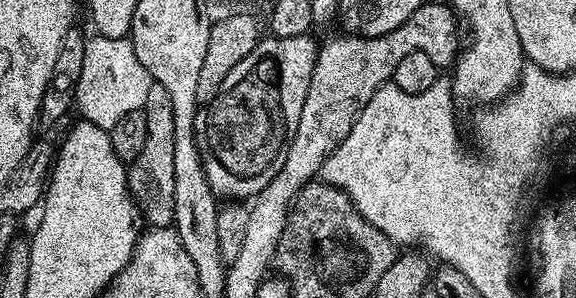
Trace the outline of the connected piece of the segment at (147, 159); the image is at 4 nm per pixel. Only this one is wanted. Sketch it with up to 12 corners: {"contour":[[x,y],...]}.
{"contour":[[152,83],[127,189],[151,228],[175,222],[173,101]]}

